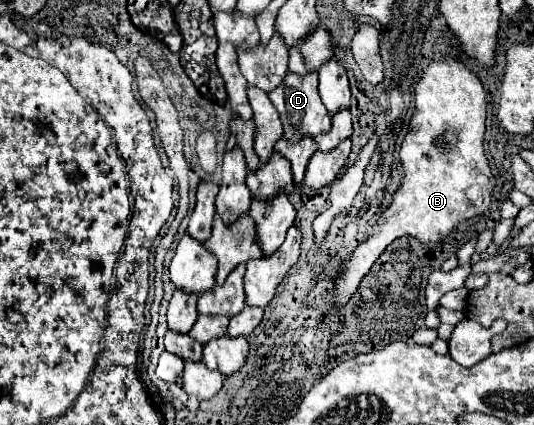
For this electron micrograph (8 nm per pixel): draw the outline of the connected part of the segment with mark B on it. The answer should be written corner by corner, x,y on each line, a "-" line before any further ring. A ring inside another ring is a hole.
443,59
431,63
425,71
419,83
415,85
415,113
411,119
411,129
401,145
401,163
405,171
405,179
401,189
393,195
391,207
379,217
377,225
371,231
371,237
361,243
349,261
343,263
343,269
337,275
337,289
333,295
335,305
345,305
351,295
355,293
359,281
371,265
379,259
379,255
387,249
389,243
403,235
417,237
423,243
443,243
449,239
451,231
455,231
465,219
477,217
481,213
487,213
493,199
493,173
489,167
489,161
485,157
483,149
483,135
485,135
485,119
487,119
487,99
485,91
481,87
481,81
477,75
459,63
457,59

